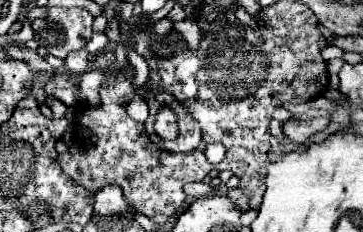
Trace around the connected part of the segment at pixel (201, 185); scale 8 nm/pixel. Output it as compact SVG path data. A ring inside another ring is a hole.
M193 182L193 184L185 186L185 194L191 196L191 198L201 198L201 196L211 194L211 192L213 192L213 188L209 184L205 184L205 182Z

